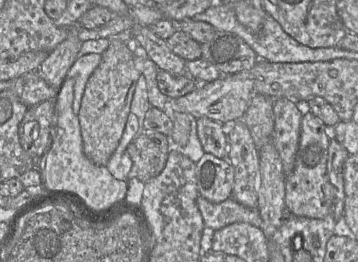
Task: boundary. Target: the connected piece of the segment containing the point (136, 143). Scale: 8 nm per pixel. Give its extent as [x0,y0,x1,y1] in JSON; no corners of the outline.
[126,131,172,183]

